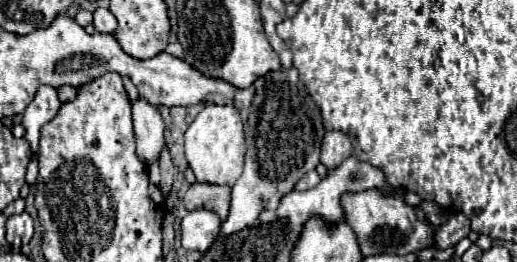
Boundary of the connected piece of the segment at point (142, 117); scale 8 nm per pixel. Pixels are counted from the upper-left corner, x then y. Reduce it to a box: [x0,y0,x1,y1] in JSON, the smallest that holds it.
[133,99,165,165]

